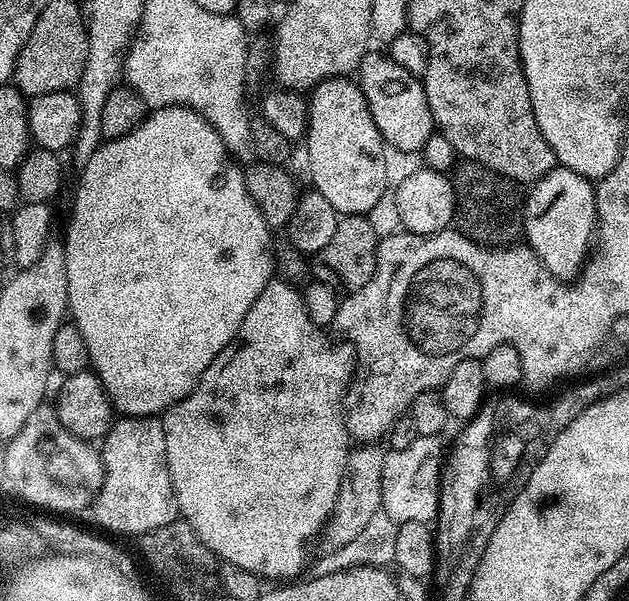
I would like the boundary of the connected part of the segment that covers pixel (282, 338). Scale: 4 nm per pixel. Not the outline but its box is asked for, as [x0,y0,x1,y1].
[161,279,357,579]

